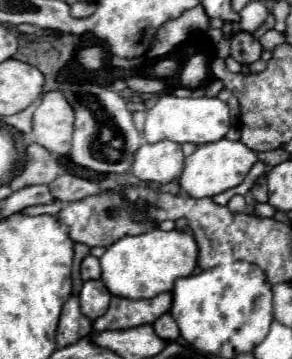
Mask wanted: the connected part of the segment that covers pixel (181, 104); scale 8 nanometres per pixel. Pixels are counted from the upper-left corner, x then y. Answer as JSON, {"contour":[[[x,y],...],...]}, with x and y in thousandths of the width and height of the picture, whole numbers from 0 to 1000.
{"contour":[[[555,262],[527,301],[500,312],[500,351],[493,379],[500,396],[548,396],[548,390],[589,390],[610,401],[658,396],[658,401],[719,401],[740,390],[760,390],[788,362],[788,306],[781,290],[692,267],[692,273],[610,273],[596,262]]]}

